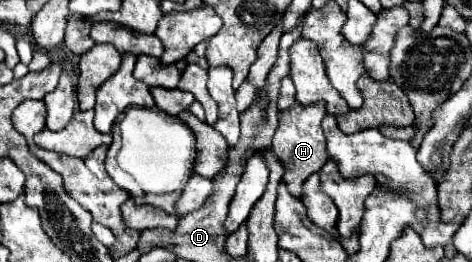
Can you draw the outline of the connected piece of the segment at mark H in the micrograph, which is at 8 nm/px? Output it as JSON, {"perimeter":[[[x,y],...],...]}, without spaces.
{"perimeter":[[[297,102],[287,112],[279,114],[279,128],[277,128],[277,132],[275,132],[273,140],[271,140],[271,152],[285,166],[283,182],[285,182],[287,190],[297,198],[301,198],[303,182],[327,162],[325,138],[323,138],[323,130],[321,130],[321,120],[323,120],[325,114],[327,112],[325,112],[323,104],[301,106]]]}

